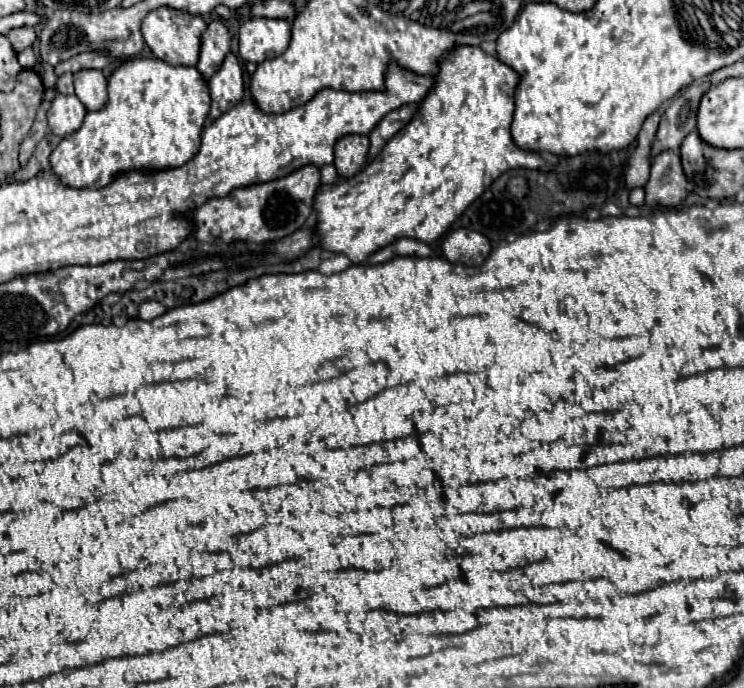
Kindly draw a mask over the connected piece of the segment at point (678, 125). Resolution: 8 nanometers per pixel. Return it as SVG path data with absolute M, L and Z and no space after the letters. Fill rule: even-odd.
M708 80L694 82L670 102L656 130L656 140L652 142L650 162L654 162L654 154L660 154L662 150L678 150L682 140L688 136L688 132L696 128L698 102L708 86L710 86Z

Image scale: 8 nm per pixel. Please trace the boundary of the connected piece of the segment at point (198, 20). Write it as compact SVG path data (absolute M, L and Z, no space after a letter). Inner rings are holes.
M160 6L158 10L152 10L142 20L142 36L152 54L168 62L170 66L196 66L198 54L200 54L200 34L206 30L206 20L202 16L186 14L182 10L174 10L168 6Z

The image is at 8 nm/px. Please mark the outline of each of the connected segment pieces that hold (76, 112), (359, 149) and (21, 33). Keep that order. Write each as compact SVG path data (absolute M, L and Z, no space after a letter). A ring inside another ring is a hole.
M58 94L48 110L48 126L58 136L68 136L82 126L86 106L76 96Z
M344 136L336 142L334 146L334 166L342 178L352 178L362 170L366 164L366 154L368 154L370 140L368 136Z
M14 28L14 30L10 30L6 36L8 36L8 40L10 40L10 44L14 46L16 52L32 46L34 40L36 40L34 28Z

